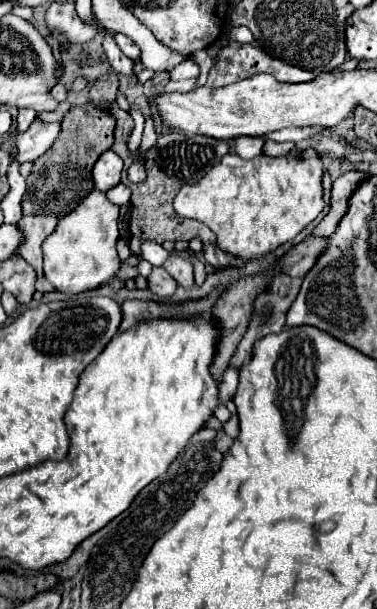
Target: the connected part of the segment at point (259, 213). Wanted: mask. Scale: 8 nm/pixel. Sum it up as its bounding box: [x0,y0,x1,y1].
[175,150,325,260]

